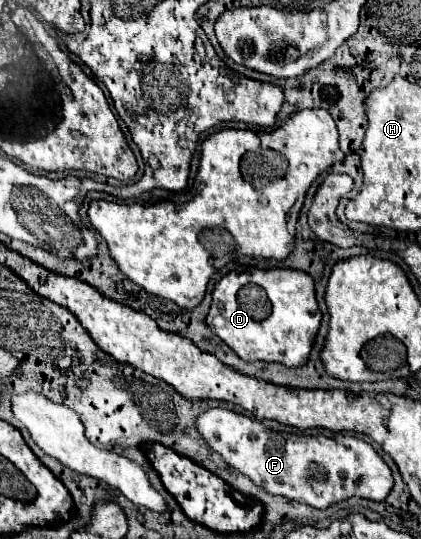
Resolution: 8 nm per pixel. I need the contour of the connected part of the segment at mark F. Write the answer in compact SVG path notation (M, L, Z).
M212 407L200 413L196 417L196 429L230 467L250 477L254 485L272 495L284 495L316 509L328 509L330 505L354 495L384 501L394 485L390 467L374 447L352 435L338 433L332 437L314 437L292 433L286 437L266 429L256 419L222 407Z

